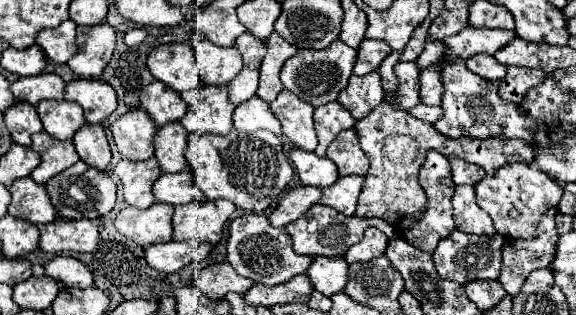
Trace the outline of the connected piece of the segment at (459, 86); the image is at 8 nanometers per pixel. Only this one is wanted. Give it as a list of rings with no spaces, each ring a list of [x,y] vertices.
[[[460,60],[442,68],[442,82],[446,88],[442,100],[444,116],[434,124],[440,134],[452,136],[452,140],[458,140],[460,136],[476,136],[476,140],[486,140],[492,136],[504,136],[504,140],[520,138],[524,142],[534,140],[536,122],[528,116],[528,112],[524,112],[518,104],[502,100],[494,82],[476,76]]]

